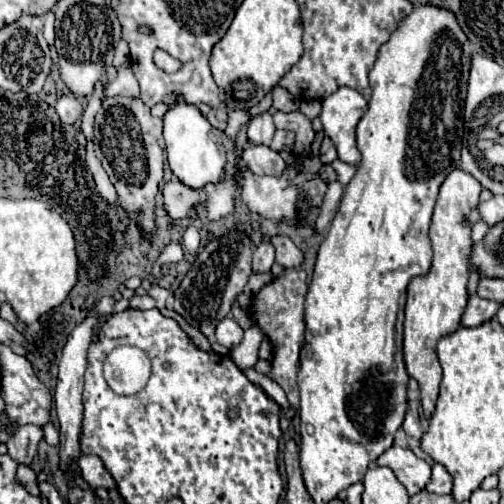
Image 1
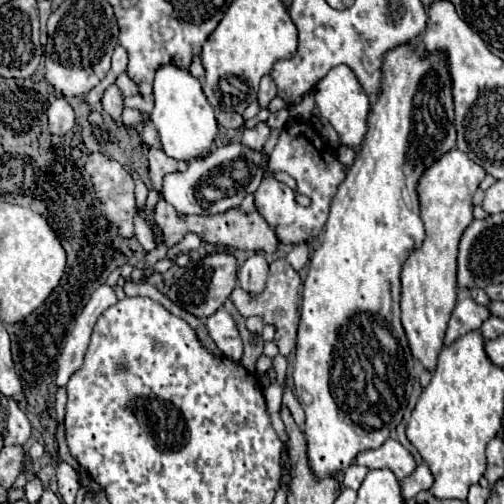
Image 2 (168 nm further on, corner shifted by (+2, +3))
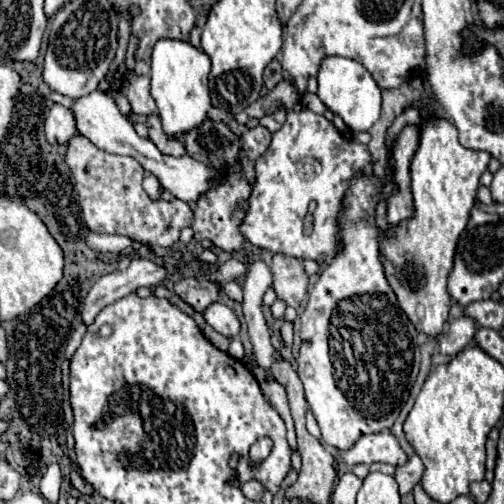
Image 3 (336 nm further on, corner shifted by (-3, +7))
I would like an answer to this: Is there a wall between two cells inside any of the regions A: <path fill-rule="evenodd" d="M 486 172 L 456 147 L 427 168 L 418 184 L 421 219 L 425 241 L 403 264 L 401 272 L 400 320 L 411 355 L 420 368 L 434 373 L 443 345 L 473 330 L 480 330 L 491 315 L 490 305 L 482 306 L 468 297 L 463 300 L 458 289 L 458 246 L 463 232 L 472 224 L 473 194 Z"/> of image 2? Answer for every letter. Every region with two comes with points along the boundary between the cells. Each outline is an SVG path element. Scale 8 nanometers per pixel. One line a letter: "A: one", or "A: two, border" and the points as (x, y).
A: two, border (459, 297), (447, 322), (443, 338), (444, 344)

